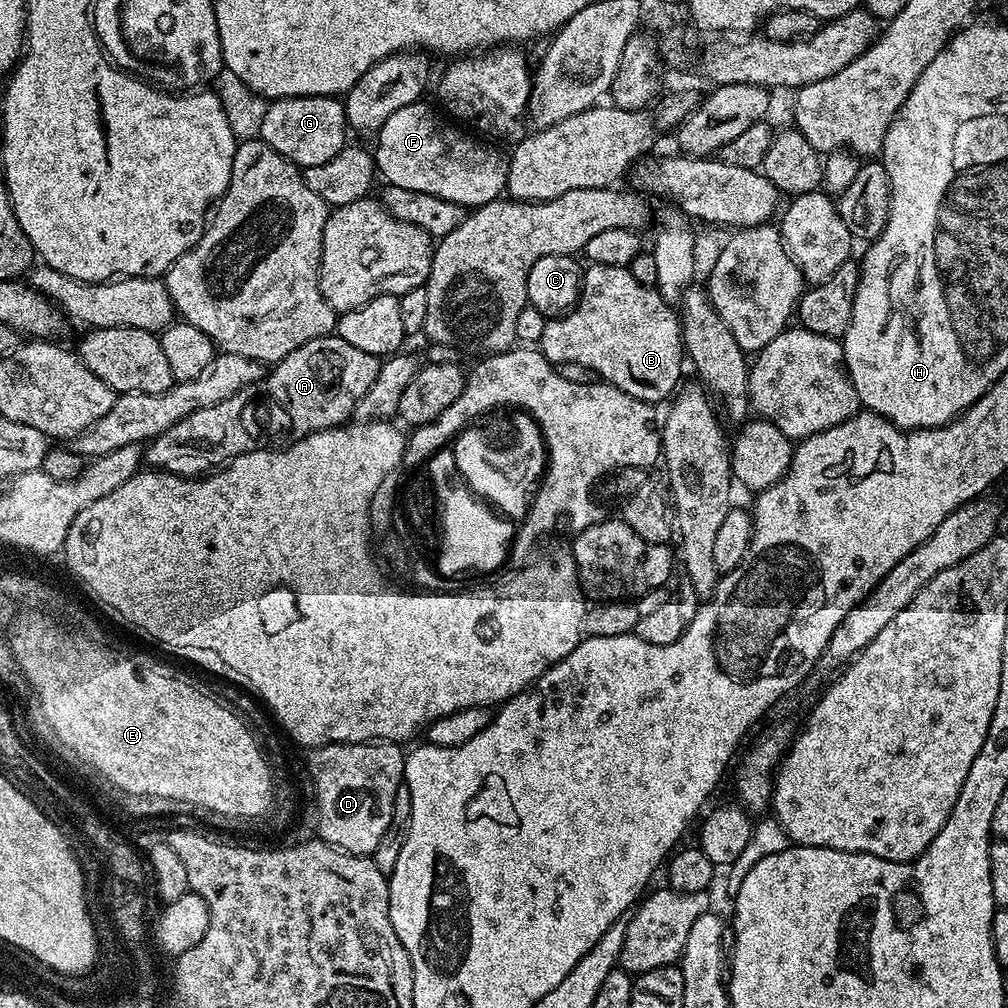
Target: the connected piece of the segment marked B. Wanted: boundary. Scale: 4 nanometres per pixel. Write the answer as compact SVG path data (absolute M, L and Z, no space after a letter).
M589 263L583 269L579 300L563 316L549 319L546 330L542 330L538 348L554 366L580 362L596 370L601 381L649 402L667 401L677 391L681 383L680 367L686 364L684 337L677 309L653 285L638 282L638 278L634 278L627 268L594 263Z

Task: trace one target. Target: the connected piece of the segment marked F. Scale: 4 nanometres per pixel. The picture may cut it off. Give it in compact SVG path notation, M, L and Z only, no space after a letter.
M417 102L402 106L402 110L394 110L394 114L390 114L380 127L374 147L379 175L385 176L383 179L387 183L402 186L402 190L434 194L434 198L446 198L446 202L460 204L465 210L501 199L508 186L505 153L491 148L488 145L491 143L461 130L455 123L439 120L432 113L431 106L424 103Z

